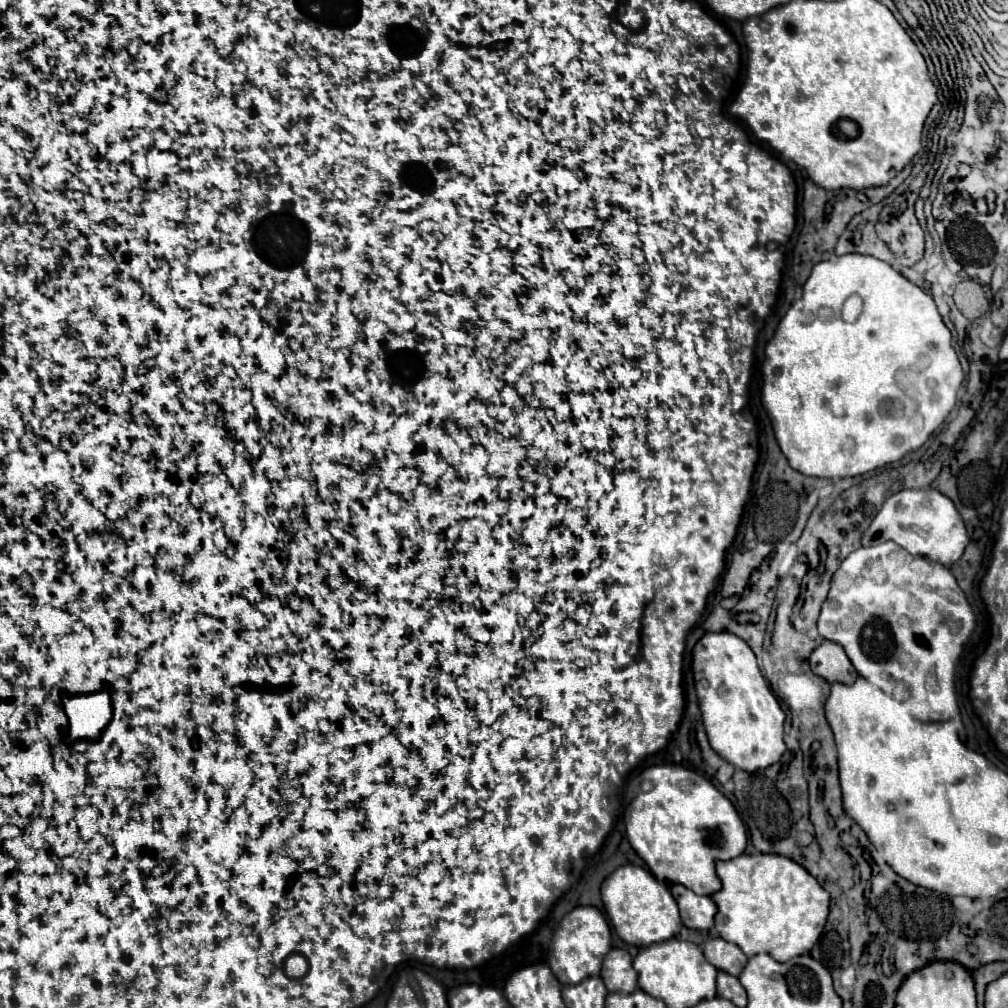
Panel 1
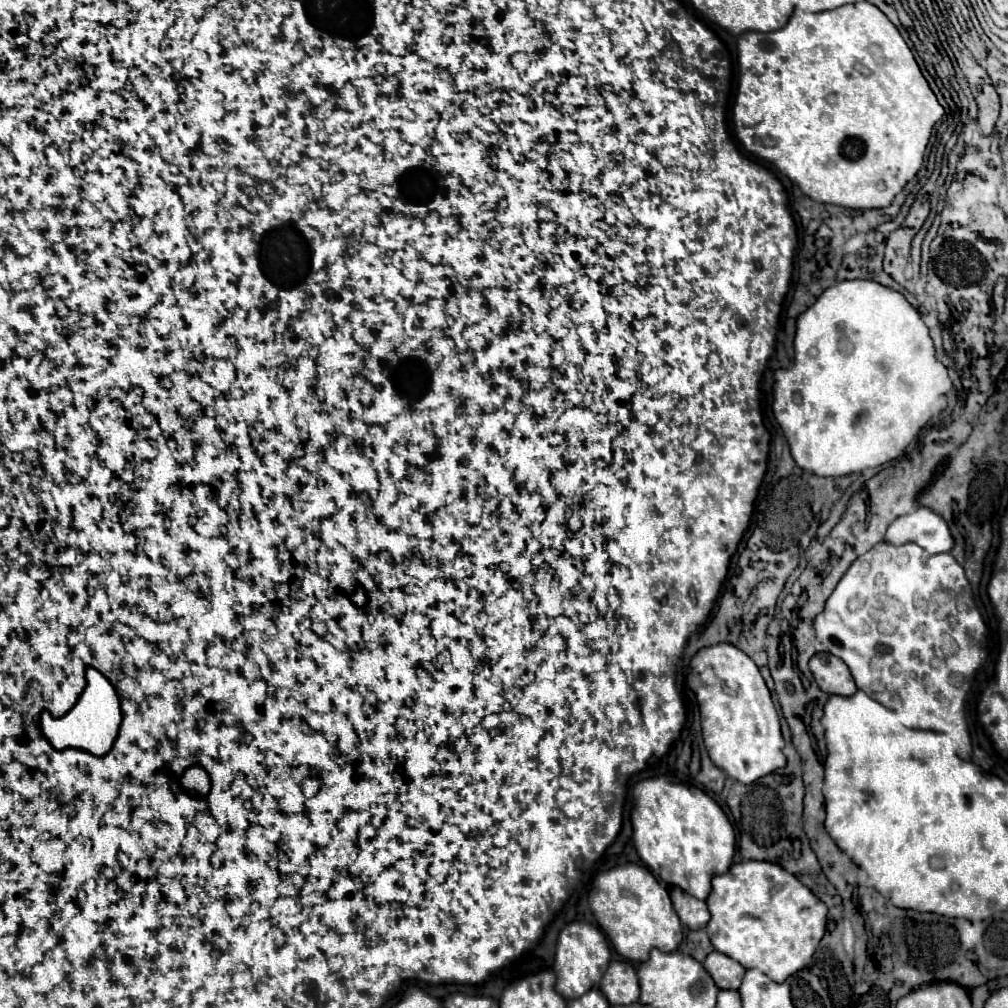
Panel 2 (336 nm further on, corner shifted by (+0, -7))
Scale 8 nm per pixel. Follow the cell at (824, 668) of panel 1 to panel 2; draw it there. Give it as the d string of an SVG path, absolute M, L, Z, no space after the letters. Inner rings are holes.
M823 651L811 657L809 669L825 693L835 693L835 695L853 695L857 691L855 681L849 673L849 667L835 655Z

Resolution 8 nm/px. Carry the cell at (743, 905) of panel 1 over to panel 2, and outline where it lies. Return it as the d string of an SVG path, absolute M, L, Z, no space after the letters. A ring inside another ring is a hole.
M743 861L729 867L727 873L713 877L713 891L707 897L711 921L707 923L707 935L713 947L731 959L739 961L745 969L759 969L773 981L781 983L799 969L811 965L813 953L825 933L827 907L817 899L795 875L769 861Z

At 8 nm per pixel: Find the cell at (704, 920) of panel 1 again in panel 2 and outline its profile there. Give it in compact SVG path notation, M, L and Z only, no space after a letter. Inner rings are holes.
M679 887L671 889L671 903L685 929L703 929L711 919L705 901L695 899Z

